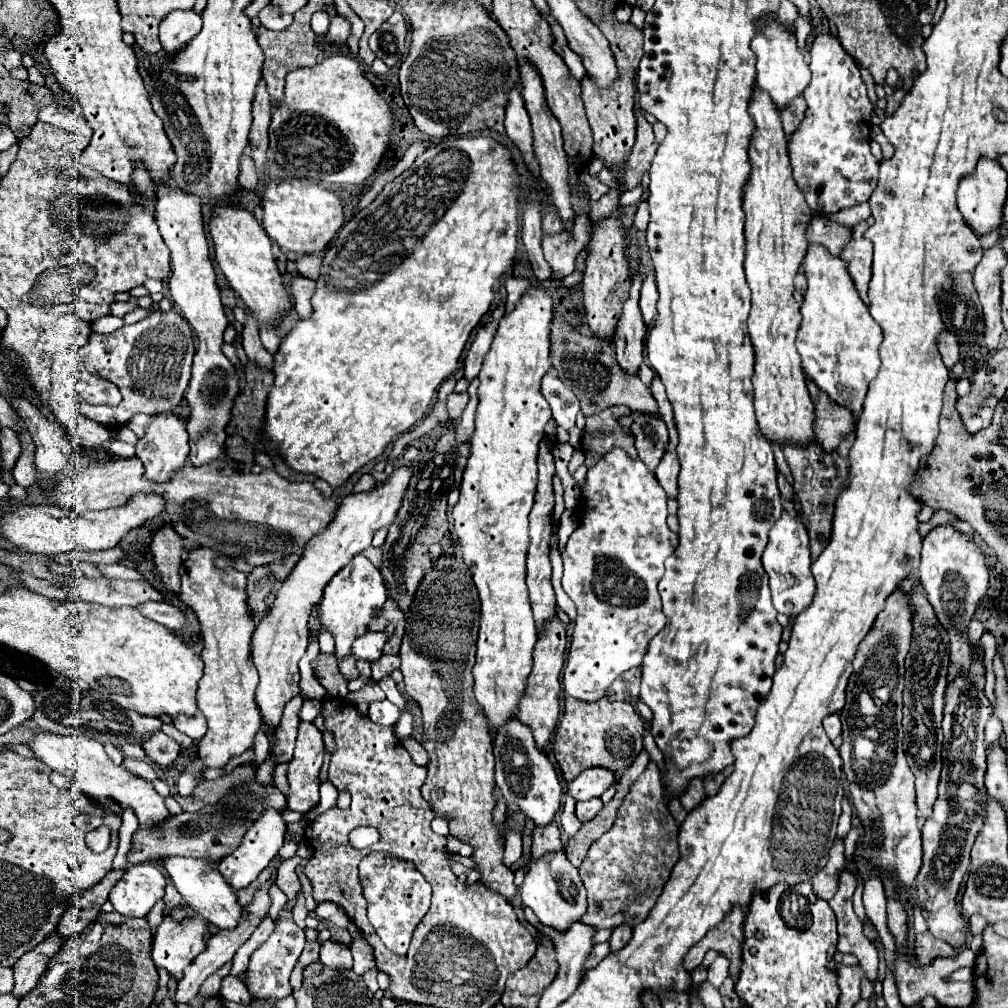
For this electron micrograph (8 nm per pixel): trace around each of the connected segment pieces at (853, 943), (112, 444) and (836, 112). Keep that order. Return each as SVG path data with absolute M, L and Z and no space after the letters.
M851 871L839 873L839 885L835 897L829 901L831 909L837 915L837 929L839 929L839 943L837 949L841 953L853 953L859 963L863 965L867 977L871 981L877 979L877 965L879 965L879 955L875 945L863 935L863 923L853 911L853 891L857 887L857 879Z
M113 439L107 443L107 453L113 457L119 457L119 459L129 459L129 457L135 457L135 447L127 445L119 439Z
M831 33L817 35L809 51L811 51L809 69L813 73L813 79L803 91L803 97L807 101L807 113L805 113L801 127L789 139L789 157L791 157L793 173L799 173L795 175L795 181L799 189L805 193L807 205L819 213L835 213L843 207L853 207L853 205L869 201L871 193L877 187L879 161L873 157L871 147L869 147L869 127L871 127L869 119L875 107L867 99L865 83L861 79L855 59L841 47L835 35Z

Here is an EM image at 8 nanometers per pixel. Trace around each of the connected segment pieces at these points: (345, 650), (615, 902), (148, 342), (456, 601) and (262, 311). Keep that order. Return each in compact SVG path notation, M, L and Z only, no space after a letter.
M355 555L323 589L323 597L317 603L319 623L325 627L335 639L335 659L337 663L345 661L351 655L351 645L357 637L369 633L369 625L375 617L379 617L379 609L383 609L383 601L387 601L387 587L381 577L377 565L373 565L365 555Z
M655 761L633 783L617 819L601 839L597 839L579 867L579 875L587 889L587 913L581 919L595 929L613 929L623 919L629 925L641 923L661 895L673 865L679 859L677 849L679 823L671 817L663 799L661 771Z
M177 311L153 313L135 325L101 335L91 333L87 345L81 349L87 371L115 383L123 395L117 407L85 407L85 415L105 427L123 427L137 413L155 415L179 407L191 379L191 361L195 345L189 323Z
M443 557L439 561L433 563L433 571L429 571L421 583L421 587L417 589L417 595L413 599L413 605L409 609L409 621L407 621L407 627L405 627L405 635L403 635L403 643L401 643L401 671L403 671L403 677L405 677L405 691L409 697L413 697L417 701L417 705L421 707L421 713L423 713L423 741L421 745L427 749L427 755L429 755L429 763L427 763L427 781L423 783L423 799L431 805L431 809L437 813L437 817L445 819L447 825L449 825L449 835L451 837L457 837L461 843L469 845L473 849L473 855L471 855L471 861L475 863L473 871L479 873L479 881L483 885L487 885L487 889L491 891L497 891L499 895L503 895L509 903L513 901L515 893L517 893L517 887L513 883L515 879L515 873L511 867L507 867L503 863L503 853L505 853L505 833L509 829L517 829L519 833L523 833L525 829L525 813L521 811L509 811L505 813L505 819L503 823L493 823L493 809L497 807L497 799L495 799L495 757L493 757L493 741L491 741L491 735L487 733L487 719L481 711L481 705L475 701L475 695L473 695L473 675L471 675L471 667L475 663L475 643L477 643L477 629L479 629L479 595L477 595L477 587L473 583L473 577L471 577L471 571L469 567L459 559L459 561L453 561L451 557Z
M239 207L215 209L209 229L213 235L215 257L221 271L225 273L233 291L245 301L245 305L251 309L253 317L257 319L263 347L275 353L283 341L283 337L279 335L279 329L281 329L283 317L293 309L293 297L287 291L283 283L283 275L275 265L275 259L271 253L271 241L267 233L263 233L263 227L255 219L255 215Z

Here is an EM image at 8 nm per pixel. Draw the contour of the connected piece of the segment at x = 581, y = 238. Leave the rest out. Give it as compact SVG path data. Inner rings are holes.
M581 213L575 217L573 235L569 235L565 231L555 237L543 235L545 261L551 265L555 279L563 279L573 273L575 259L583 251L583 247L587 245L589 229L591 229L589 217L587 217L587 213Z

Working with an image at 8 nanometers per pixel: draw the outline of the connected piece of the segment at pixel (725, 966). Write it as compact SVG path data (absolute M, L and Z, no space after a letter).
M719 955L708 969L707 980L714 986L721 986L729 977L729 961L723 955Z

